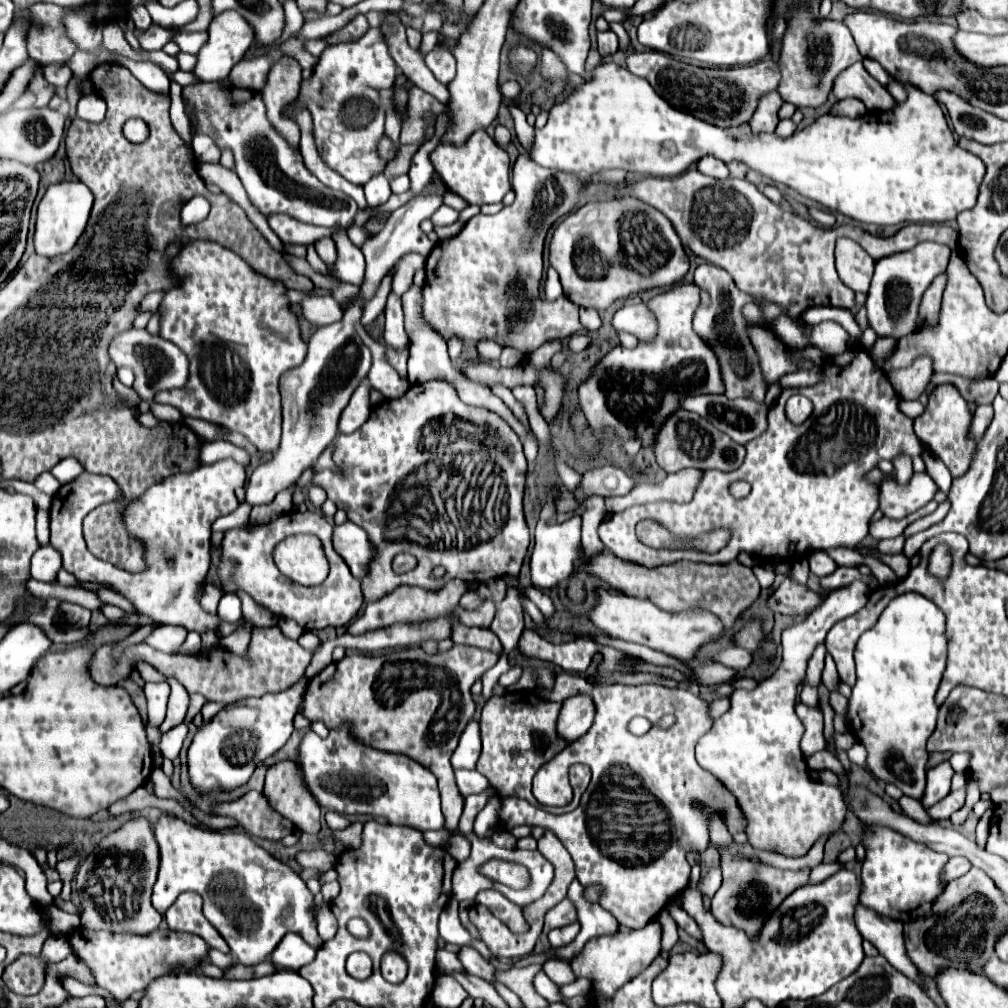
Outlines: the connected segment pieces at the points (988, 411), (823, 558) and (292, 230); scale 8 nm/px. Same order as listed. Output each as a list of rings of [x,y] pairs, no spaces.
[[[978,406],[976,408],[976,412],[974,412],[974,416],[972,416],[972,430],[970,430],[970,438],[974,436],[974,438],[982,438],[984,436],[984,432],[986,432],[986,428],[988,428],[988,424],[990,424],[990,420],[992,420],[992,406]]]
[[[812,552],[808,562],[810,562],[810,572],[816,576],[832,574],[838,568],[838,564],[826,552]]]
[[[272,214],[268,216],[270,228],[278,234],[278,238],[284,244],[314,244],[316,240],[324,236],[332,236],[332,228],[322,228],[322,226],[308,226],[304,222],[298,222],[286,214]]]

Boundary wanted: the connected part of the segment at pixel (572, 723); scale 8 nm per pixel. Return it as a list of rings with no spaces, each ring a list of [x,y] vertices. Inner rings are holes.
[[[572,696],[562,704],[562,710],[556,722],[556,732],[564,740],[576,740],[584,732],[588,732],[588,728],[592,726],[592,720],[594,720],[592,700],[588,700],[588,696]]]

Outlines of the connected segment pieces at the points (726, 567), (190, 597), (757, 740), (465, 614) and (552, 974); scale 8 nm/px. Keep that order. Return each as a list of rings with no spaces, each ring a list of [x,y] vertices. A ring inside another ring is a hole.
[[[580,548],[580,572],[592,580],[602,580],[610,588],[616,588],[624,594],[636,598],[648,598],[658,608],[668,612],[680,612],[686,608],[702,606],[716,614],[726,628],[732,628],[736,618],[758,598],[760,584],[752,574],[752,568],[730,560],[728,564],[704,564],[704,562],[686,562],[678,560],[674,564],[664,564],[658,568],[644,568],[642,564],[622,560],[610,550],[604,550],[594,556],[586,556]]]
[[[220,460],[216,464],[200,466],[198,470],[184,474],[184,478],[166,478],[164,482],[148,488],[140,498],[126,504],[122,518],[128,534],[144,544],[148,570],[130,574],[112,566],[110,562],[96,560],[86,548],[82,536],[82,520],[96,506],[116,502],[120,498],[120,486],[110,476],[84,472],[72,482],[64,484],[52,498],[50,508],[50,532],[52,546],[62,556],[62,568],[74,574],[82,582],[106,584],[112,592],[124,596],[138,614],[144,614],[162,624],[182,624],[188,630],[216,632],[220,622],[218,614],[208,614],[196,602],[200,582],[206,578],[210,566],[210,536],[216,518],[226,516],[238,508],[236,488],[246,482],[244,468],[234,460]]]
[[[862,582],[850,584],[850,588],[838,588],[832,590],[826,602],[816,608],[806,620],[786,628],[782,632],[782,662],[778,670],[766,678],[764,682],[758,684],[756,690],[734,690],[730,696],[730,708],[726,714],[722,714],[714,724],[712,730],[708,730],[696,744],[696,760],[700,762],[702,768],[712,772],[724,788],[728,788],[736,800],[738,806],[746,818],[746,836],[748,843],[756,850],[764,852],[778,852],[790,858],[800,858],[806,856],[808,850],[824,836],[834,836],[846,818],[846,804],[842,800],[842,794],[838,788],[814,782],[808,776],[808,764],[806,758],[800,750],[800,738],[802,738],[802,722],[798,720],[794,706],[796,706],[796,694],[798,694],[798,684],[804,680],[806,674],[806,664],[814,652],[814,648],[826,638],[828,630],[842,618],[852,616],[860,608],[864,608],[868,596],[868,586]]]
[[[484,602],[474,612],[462,610],[460,606],[456,608],[456,614],[458,614],[458,618],[460,618],[462,624],[466,624],[466,626],[478,626],[478,628],[490,628],[490,624],[494,620],[494,612],[496,612],[496,608],[494,608],[492,602]]]
[[[550,958],[550,960],[546,960],[544,966],[542,966],[542,970],[558,986],[564,986],[564,984],[570,984],[570,982],[576,980],[570,964],[564,958]]]

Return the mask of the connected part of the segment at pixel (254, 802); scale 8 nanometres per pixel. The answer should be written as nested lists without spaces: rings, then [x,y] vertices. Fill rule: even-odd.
[[[250,790],[232,802],[220,802],[214,810],[218,810],[220,816],[236,818],[250,834],[276,842],[295,830],[288,819],[268,804],[266,796],[256,790]]]

